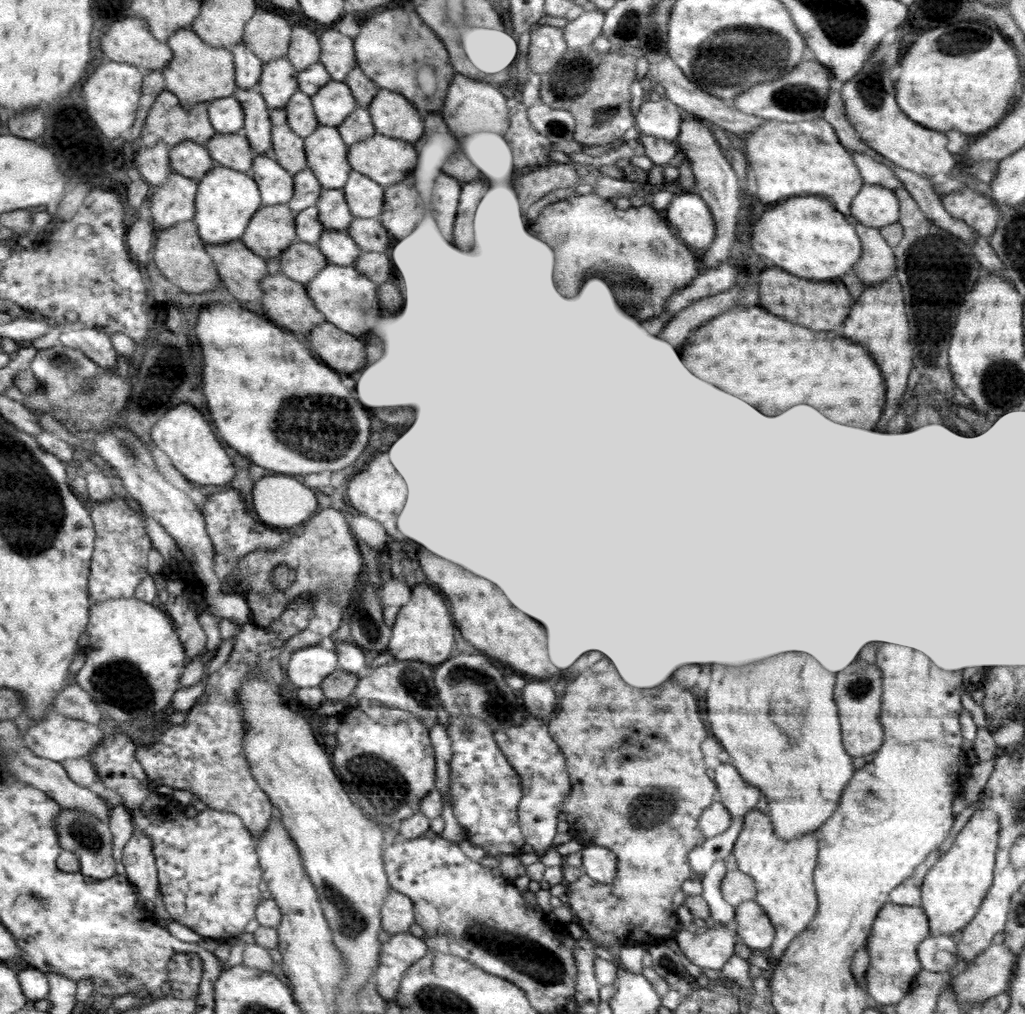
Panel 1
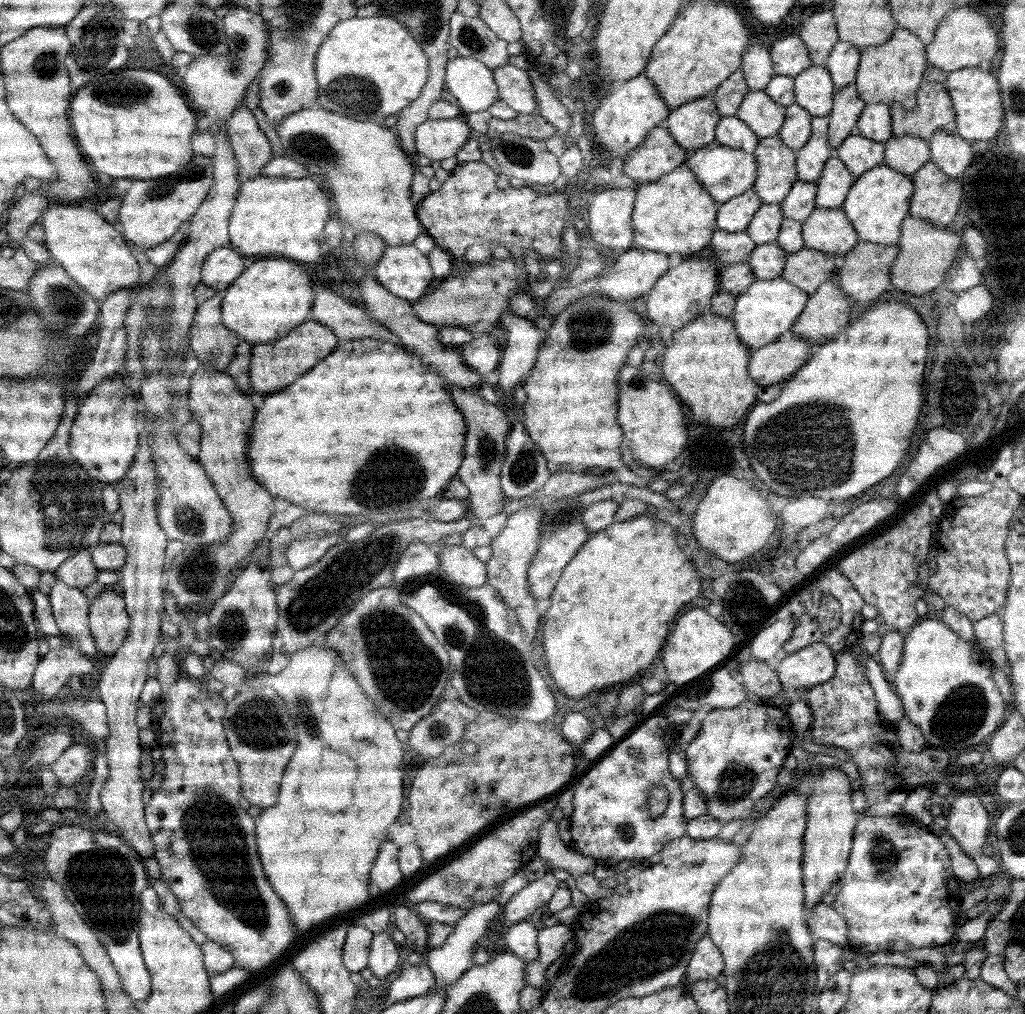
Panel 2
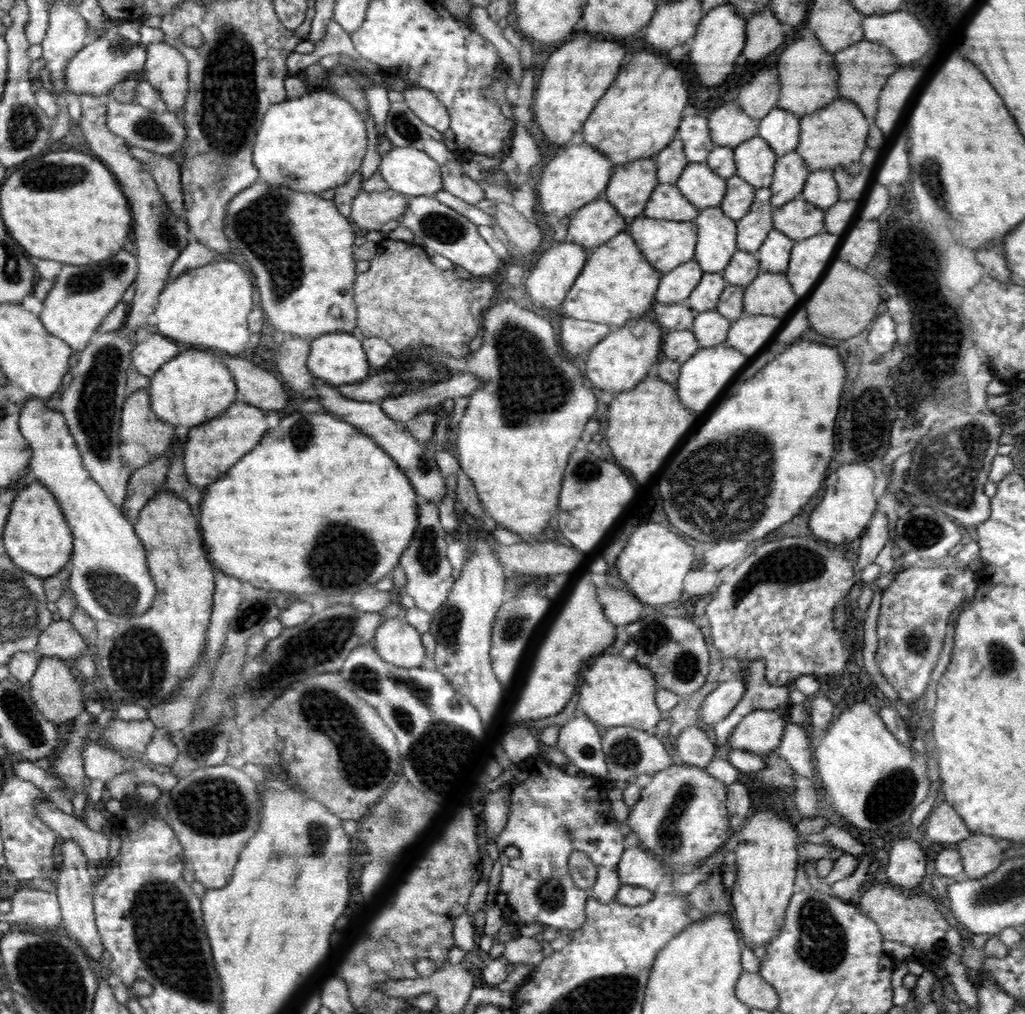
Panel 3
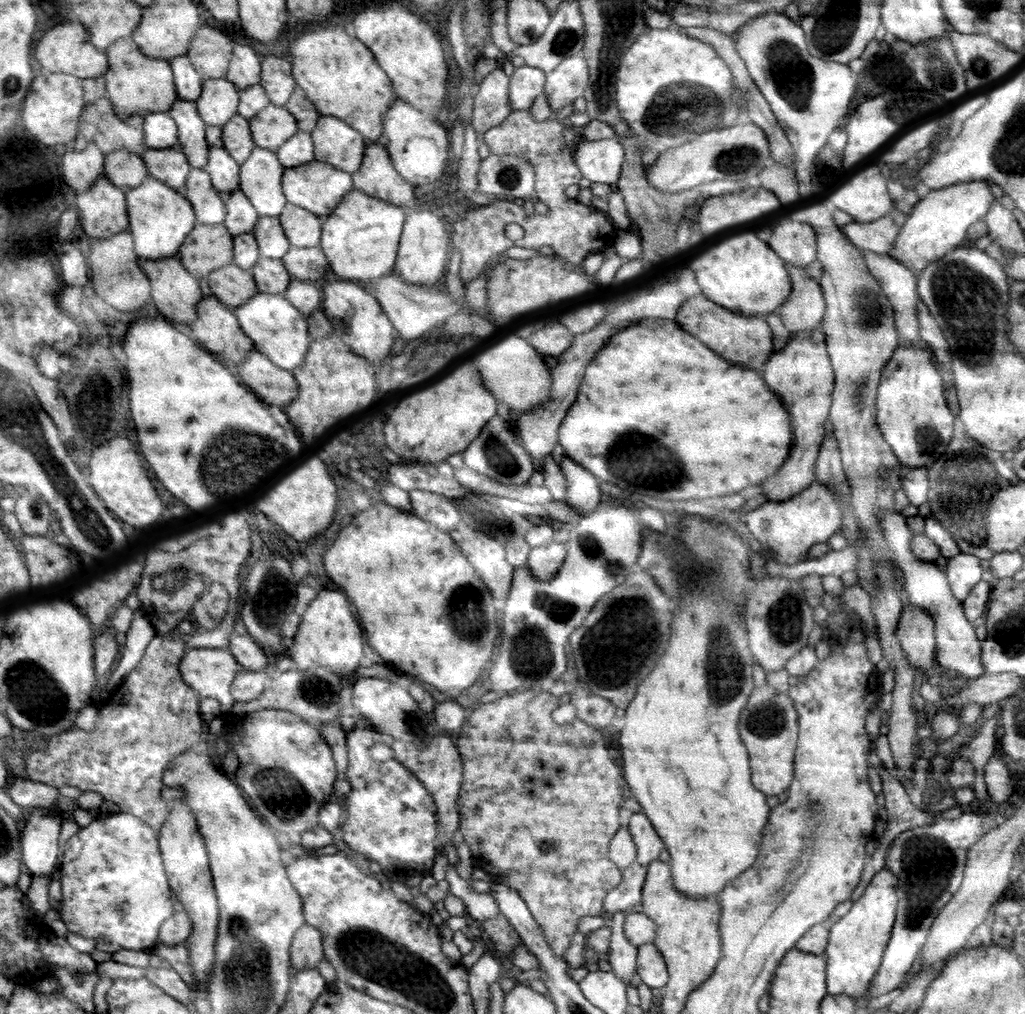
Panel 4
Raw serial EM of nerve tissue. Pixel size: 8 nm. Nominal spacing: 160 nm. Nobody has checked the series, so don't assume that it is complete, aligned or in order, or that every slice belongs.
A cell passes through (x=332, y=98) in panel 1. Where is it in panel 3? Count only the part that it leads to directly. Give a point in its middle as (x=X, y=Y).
(x=701, y=185)

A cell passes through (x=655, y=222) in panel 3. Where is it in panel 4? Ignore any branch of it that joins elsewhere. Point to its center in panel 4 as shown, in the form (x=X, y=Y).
(x=315, y=187)

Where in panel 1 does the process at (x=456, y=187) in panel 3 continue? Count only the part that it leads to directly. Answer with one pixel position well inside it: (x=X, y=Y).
(x=582, y=31)

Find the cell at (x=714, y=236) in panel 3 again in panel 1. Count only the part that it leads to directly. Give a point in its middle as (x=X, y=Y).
(x=324, y=151)

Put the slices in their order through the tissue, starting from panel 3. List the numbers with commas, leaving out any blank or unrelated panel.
3, 2, 4, 1

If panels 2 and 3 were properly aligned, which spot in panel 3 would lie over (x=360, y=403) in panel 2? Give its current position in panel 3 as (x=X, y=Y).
(x=298, y=485)

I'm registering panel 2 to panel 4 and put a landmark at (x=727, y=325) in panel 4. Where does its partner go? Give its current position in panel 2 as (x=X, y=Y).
(x=291, y=347)

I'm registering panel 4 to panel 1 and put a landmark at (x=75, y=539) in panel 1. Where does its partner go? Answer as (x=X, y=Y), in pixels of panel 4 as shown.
(x=10, y=581)

